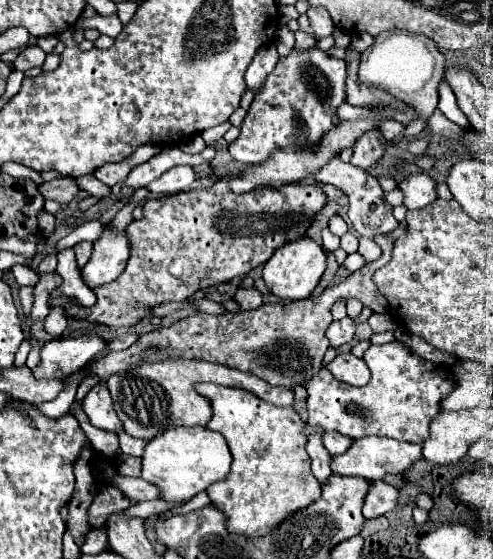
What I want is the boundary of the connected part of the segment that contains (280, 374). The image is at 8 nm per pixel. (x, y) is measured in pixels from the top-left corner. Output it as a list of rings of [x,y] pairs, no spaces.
[[[386,234],[376,235],[374,241],[380,246],[382,255],[372,265],[364,265],[356,273],[352,273],[340,285],[328,287],[320,297],[308,297],[302,301],[282,301],[276,305],[260,305],[252,311],[240,313],[224,313],[220,317],[208,313],[196,313],[188,319],[176,321],[170,327],[160,327],[158,331],[142,335],[132,347],[126,351],[112,351],[104,359],[96,361],[90,373],[96,373],[102,383],[112,373],[122,373],[132,365],[140,365],[142,361],[160,361],[160,359],[202,359],[212,363],[230,365],[232,369],[252,373],[270,385],[284,385],[292,389],[294,385],[304,385],[316,369],[322,367],[322,357],[330,347],[326,339],[326,329],[332,323],[332,315],[328,309],[338,299],[358,299],[362,305],[370,307],[374,313],[386,313],[388,305],[384,297],[378,293],[372,283],[372,275],[376,269],[386,265],[392,257],[394,240]]]

